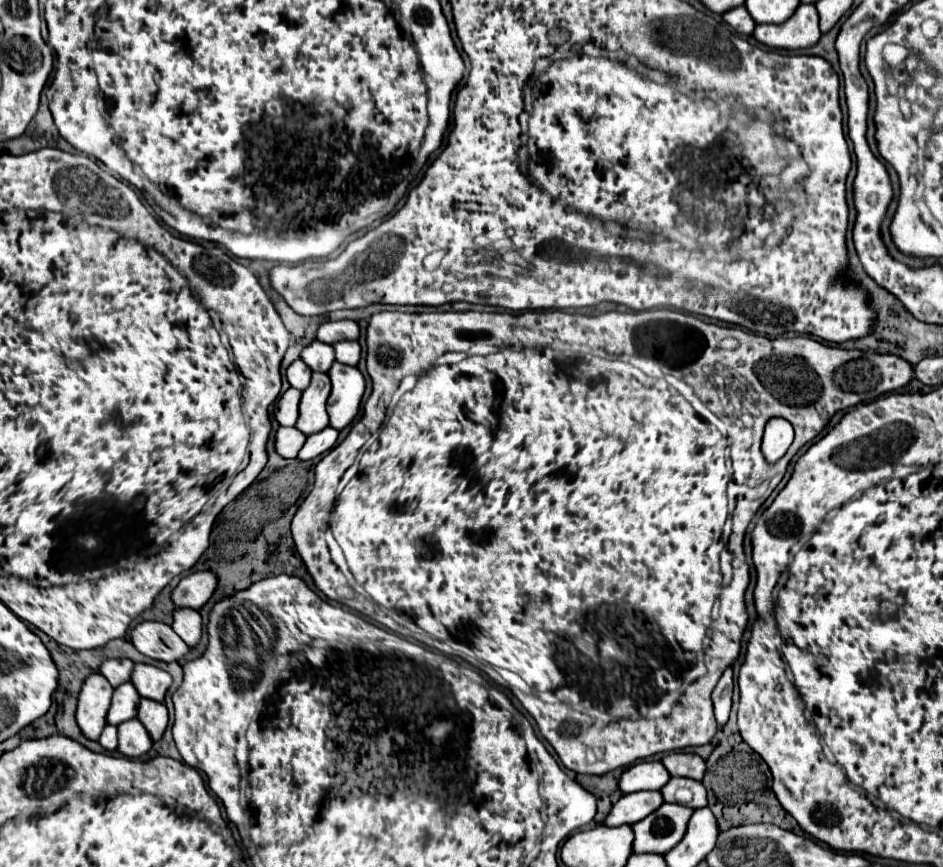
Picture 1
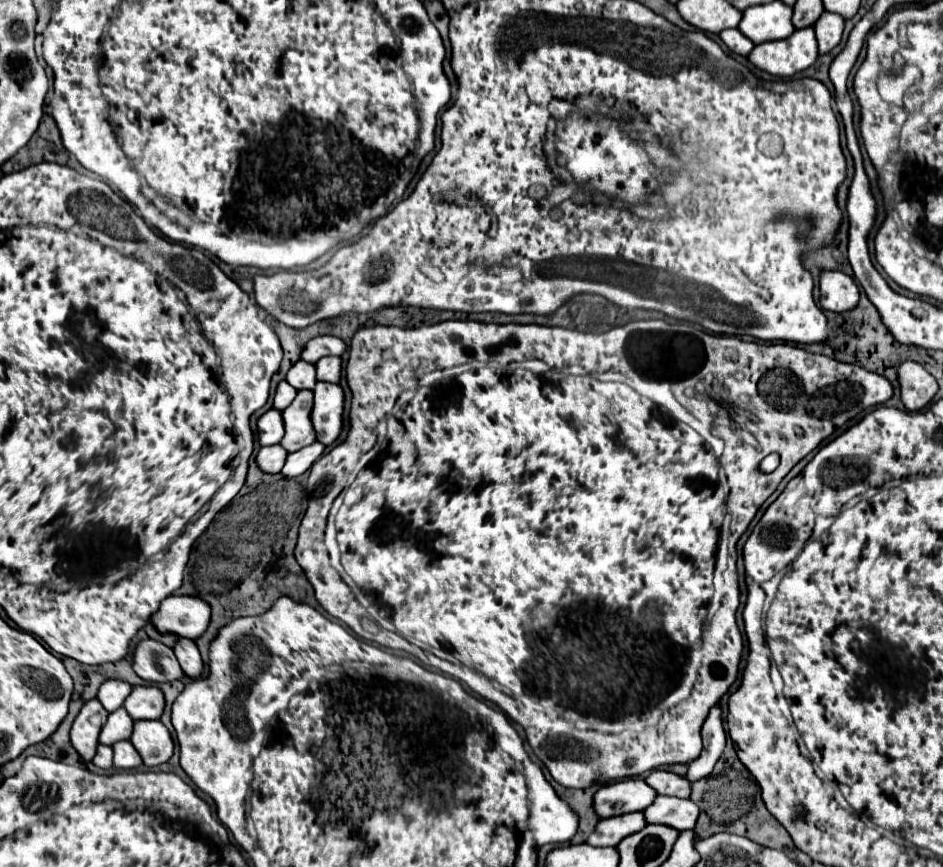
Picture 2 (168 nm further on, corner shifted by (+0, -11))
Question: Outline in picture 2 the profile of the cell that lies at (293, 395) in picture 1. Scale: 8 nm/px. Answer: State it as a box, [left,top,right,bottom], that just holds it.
[257,409,285,445]

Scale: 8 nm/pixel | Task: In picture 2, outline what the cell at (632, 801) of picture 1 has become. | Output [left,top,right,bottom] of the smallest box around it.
[587,813,647,847]

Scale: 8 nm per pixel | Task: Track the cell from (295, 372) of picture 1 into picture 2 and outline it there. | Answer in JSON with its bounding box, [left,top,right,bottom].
[273,381,297,409]

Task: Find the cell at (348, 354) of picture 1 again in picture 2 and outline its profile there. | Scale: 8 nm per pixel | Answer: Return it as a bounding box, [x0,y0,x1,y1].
[317,357,343,383]

